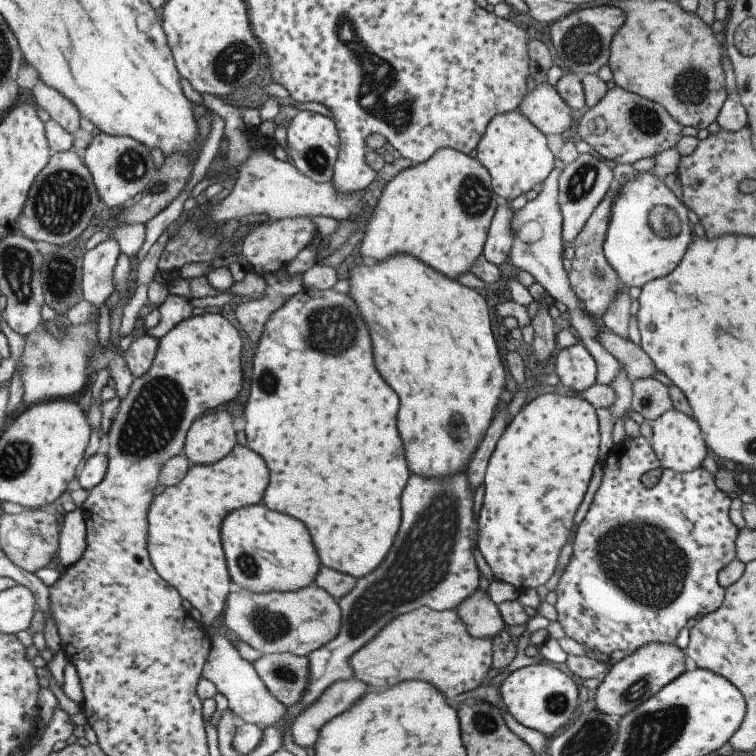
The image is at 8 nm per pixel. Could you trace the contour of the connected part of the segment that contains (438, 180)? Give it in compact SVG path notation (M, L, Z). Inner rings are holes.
M439 148L425 162L401 170L383 186L381 194L375 198L371 216L366 218L365 232L358 243L358 252L364 261L376 262L395 254L409 254L437 270L439 274L457 279L469 271L477 256L482 254L497 198L491 190L489 173L477 159L451 148Z

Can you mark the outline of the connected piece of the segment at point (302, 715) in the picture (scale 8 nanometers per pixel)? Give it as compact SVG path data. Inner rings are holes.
M351 676L349 680L337 680L333 682L323 694L303 708L291 723L291 738L297 746L303 748L312 747L315 744L319 729L325 722L335 718L337 714L357 702L367 690L367 684L363 684L359 678Z

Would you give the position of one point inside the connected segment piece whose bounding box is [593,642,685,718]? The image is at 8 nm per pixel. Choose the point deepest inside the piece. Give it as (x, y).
(634, 678)

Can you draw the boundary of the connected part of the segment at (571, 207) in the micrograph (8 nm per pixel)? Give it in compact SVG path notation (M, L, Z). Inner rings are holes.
M581 153L569 164L566 164L558 176L558 202L561 214L561 238L565 245L571 244L572 240L581 232L587 218L591 216L595 206L603 200L607 190L614 184L613 175L609 166L599 157L589 153Z

